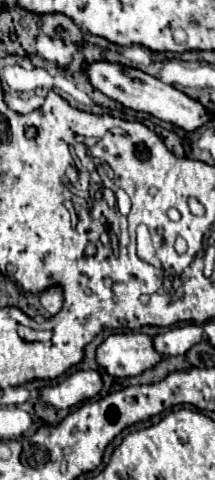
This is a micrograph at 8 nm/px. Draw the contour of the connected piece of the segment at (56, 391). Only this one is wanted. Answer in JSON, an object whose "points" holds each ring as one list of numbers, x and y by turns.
{"points":[[78,370,70,374,64,382,40,388,38,396,44,404,56,410,66,410,96,396,100,390,102,390,102,378,96,370,88,370,88,372]]}

